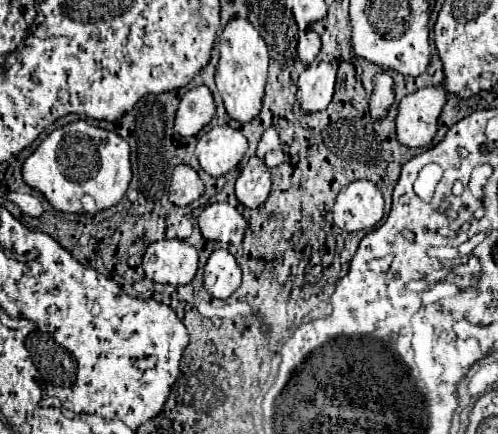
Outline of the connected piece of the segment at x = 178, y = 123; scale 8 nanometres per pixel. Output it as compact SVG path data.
M197 86L181 98L175 114L175 132L179 136L195 136L211 122L213 116L215 102L211 90L207 86Z

